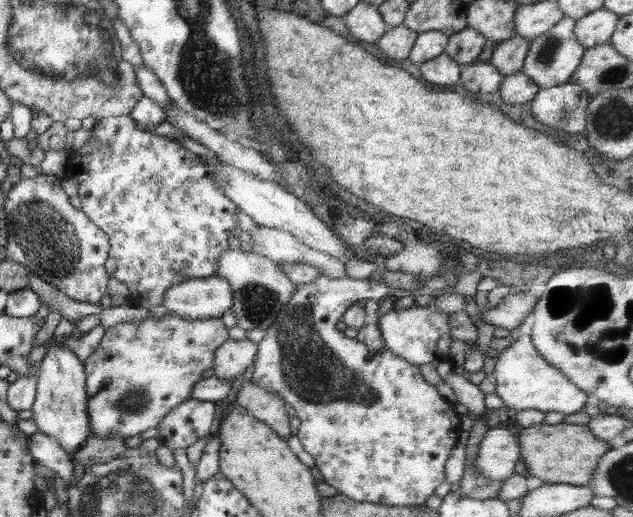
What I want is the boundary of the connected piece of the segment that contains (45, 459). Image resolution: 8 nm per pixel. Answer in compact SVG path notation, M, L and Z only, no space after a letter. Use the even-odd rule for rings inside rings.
M40 431L27 436L27 447L33 460L58 473L58 478L64 480L66 488L72 486L73 464L68 453L61 449L61 446L49 436Z

